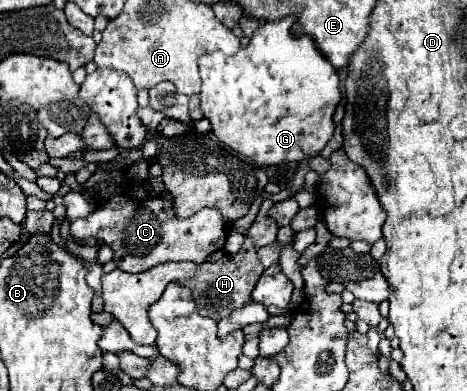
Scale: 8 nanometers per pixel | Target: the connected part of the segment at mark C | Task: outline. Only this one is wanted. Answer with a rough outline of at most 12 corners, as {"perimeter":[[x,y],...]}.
{"perimeter":[[115,193],[71,223],[121,271],[203,263],[227,239],[219,209],[189,219],[163,197]]}

